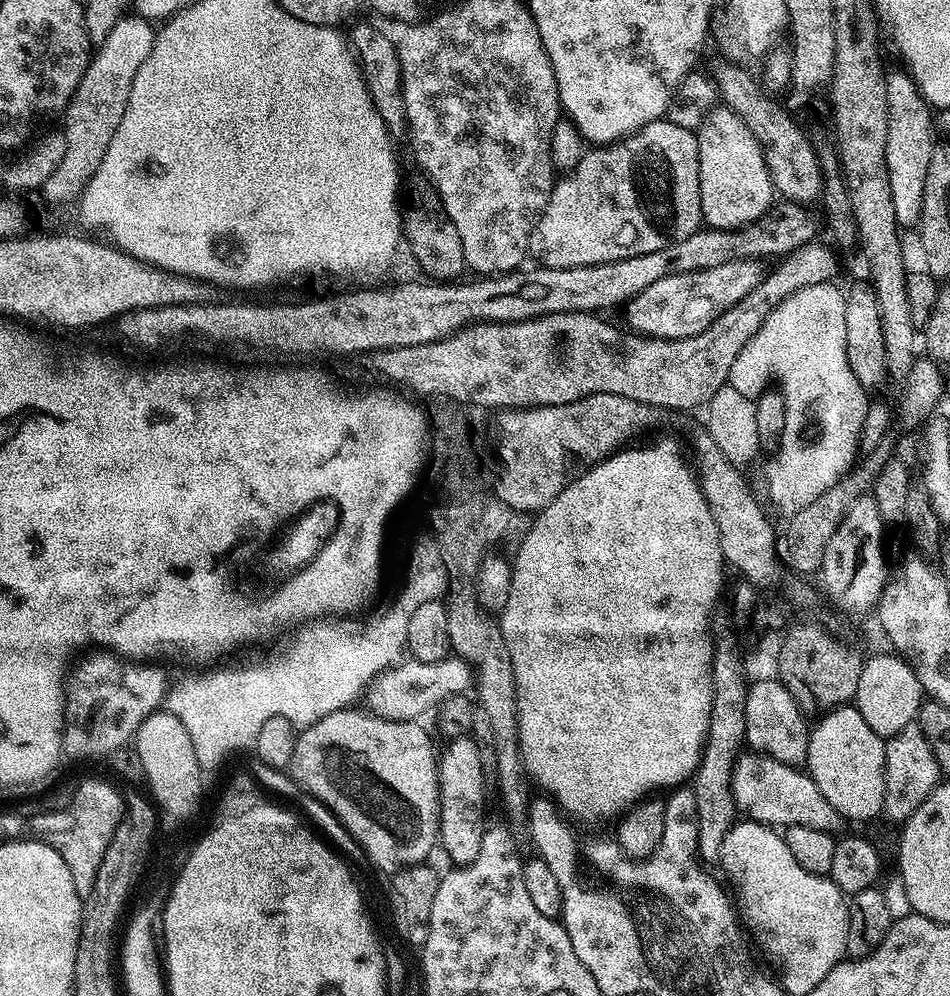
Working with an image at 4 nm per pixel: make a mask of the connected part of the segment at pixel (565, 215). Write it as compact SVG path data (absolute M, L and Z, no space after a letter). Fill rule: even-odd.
M670 119L655 120L646 126L642 126L632 136L626 136L623 140L607 146L596 146L585 151L582 162L574 171L561 175L553 183L552 193L546 202L546 206L536 219L534 230L528 239L528 250L537 265L546 268L573 268L574 266L594 266L602 262L614 262L622 258L634 258L634 254L650 254L654 250L662 250L662 246L670 246L670 242L678 242L690 234L699 232L702 227L700 214L700 191L698 190L698 142L696 132L690 128L678 126Z

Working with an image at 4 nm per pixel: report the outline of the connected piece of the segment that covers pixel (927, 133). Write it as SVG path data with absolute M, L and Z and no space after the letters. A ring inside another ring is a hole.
M903 71L886 79L888 125L886 126L886 170L890 178L890 198L894 198L894 218L901 229L915 229L922 214L922 190L926 190L926 170L934 147L934 112Z

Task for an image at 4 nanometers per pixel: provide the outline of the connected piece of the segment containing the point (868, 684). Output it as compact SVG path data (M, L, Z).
M888 652L882 653L881 656L869 655L865 659L862 675L858 677L858 690L854 697L854 706L858 714L862 714L866 726L870 726L874 734L885 738L890 738L898 734L898 730L913 724L919 717L920 705L926 699L924 687L918 682L907 660L899 654Z

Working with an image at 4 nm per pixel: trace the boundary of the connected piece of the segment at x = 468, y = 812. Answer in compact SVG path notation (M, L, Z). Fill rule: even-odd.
M471 735L449 739L439 753L436 773L440 779L440 831L438 844L453 865L469 864L482 847L484 820L484 756Z

